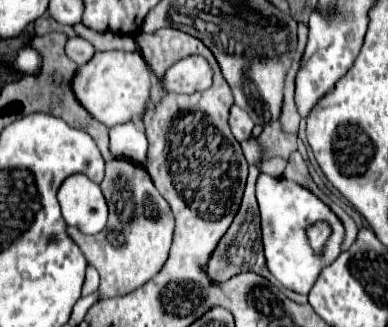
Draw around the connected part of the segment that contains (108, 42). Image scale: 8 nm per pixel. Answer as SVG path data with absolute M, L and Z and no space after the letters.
M73 25L73 29L75 29L77 37L89 41L89 43L95 47L95 51L121 49L121 47L119 47L119 43L121 43L119 39L121 39L121 37L115 35L115 33L95 33L95 31L91 31L91 29L83 27L83 25Z

